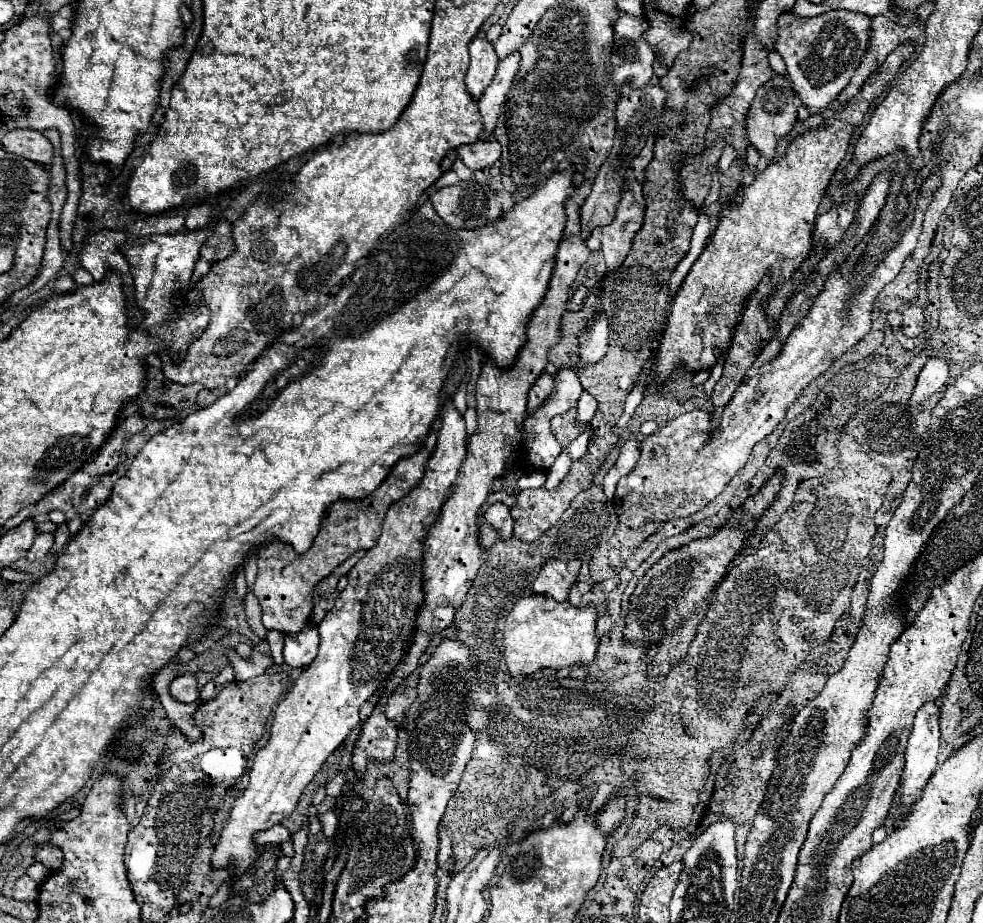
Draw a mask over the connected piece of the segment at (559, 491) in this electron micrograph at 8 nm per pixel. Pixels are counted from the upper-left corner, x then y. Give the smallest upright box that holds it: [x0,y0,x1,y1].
[511,483,573,541]

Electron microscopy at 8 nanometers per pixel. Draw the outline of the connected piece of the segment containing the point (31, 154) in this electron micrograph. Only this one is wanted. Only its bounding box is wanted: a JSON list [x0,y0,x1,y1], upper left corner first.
[1,129,53,165]

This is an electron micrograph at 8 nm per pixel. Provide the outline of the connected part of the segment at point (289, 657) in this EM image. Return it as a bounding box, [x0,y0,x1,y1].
[283,621,319,667]

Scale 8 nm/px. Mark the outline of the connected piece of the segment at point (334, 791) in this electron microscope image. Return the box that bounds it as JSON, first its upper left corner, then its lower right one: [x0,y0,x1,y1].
[326,773,345,797]

